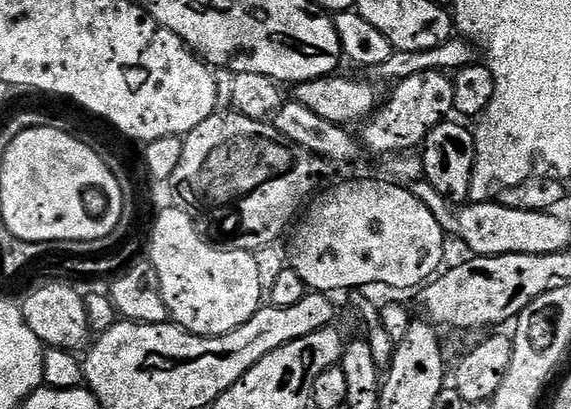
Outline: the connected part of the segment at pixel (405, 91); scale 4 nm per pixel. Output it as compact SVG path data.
M444 72L415 74L406 80L396 81L394 88L397 89L390 94L389 101L386 104L384 101L373 115L368 117L364 125L366 126L365 140L363 136L364 147L368 151L370 148L377 156L389 156L392 152L405 154L410 150L420 149L427 134L431 134L435 126L446 123L448 116L445 115L453 112L455 102L453 81Z

